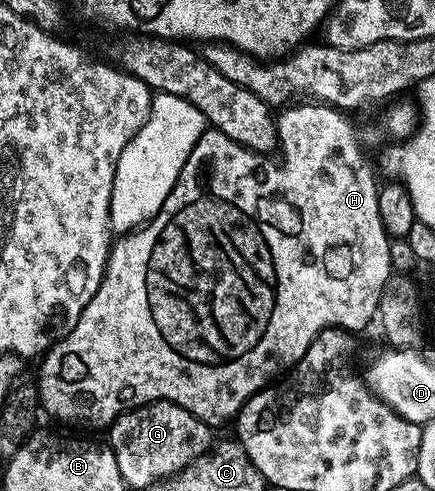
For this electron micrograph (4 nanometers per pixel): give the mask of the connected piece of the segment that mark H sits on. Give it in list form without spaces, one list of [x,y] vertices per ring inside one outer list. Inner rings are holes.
[[[303,100],[280,109],[277,114],[279,162],[274,162],[274,157],[266,154],[246,150],[241,144],[229,140],[229,136],[220,130],[204,130],[193,152],[189,152],[189,160],[185,160],[185,168],[181,168],[181,176],[177,176],[177,184],[169,192],[163,207],[146,224],[124,233],[120,237],[123,239],[112,245],[103,279],[93,300],[85,304],[85,312],[81,312],[79,319],[68,329],[71,331],[42,355],[43,363],[39,366],[37,379],[42,413],[59,422],[68,422],[71,426],[88,426],[91,430],[99,430],[102,426],[103,429],[110,427],[119,419],[119,415],[137,406],[145,406],[149,402],[172,402],[197,416],[206,426],[218,428],[227,421],[228,425],[258,390],[297,365],[301,356],[305,356],[309,344],[322,330],[338,328],[356,332],[365,329],[371,321],[374,323],[379,312],[379,301],[383,299],[383,289],[393,277],[389,264],[391,238],[381,224],[380,183],[375,182],[373,158],[367,155],[359,139],[358,128],[347,118],[350,117],[344,111],[314,100]]]

